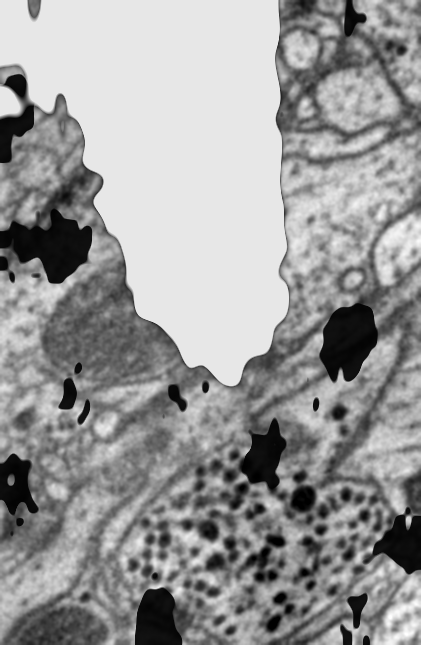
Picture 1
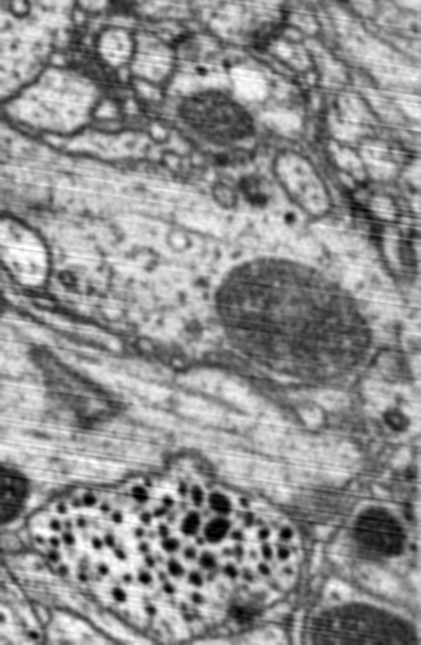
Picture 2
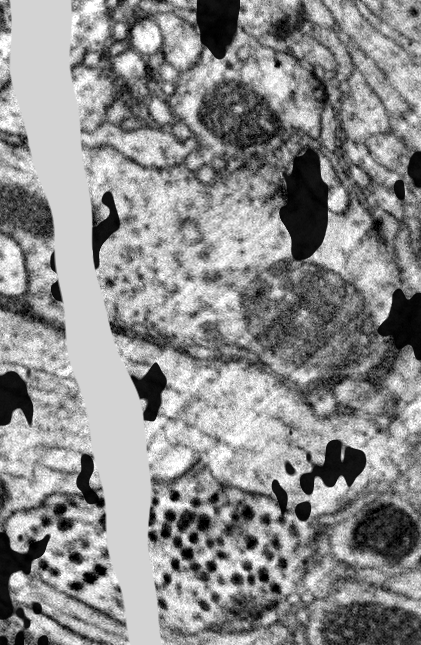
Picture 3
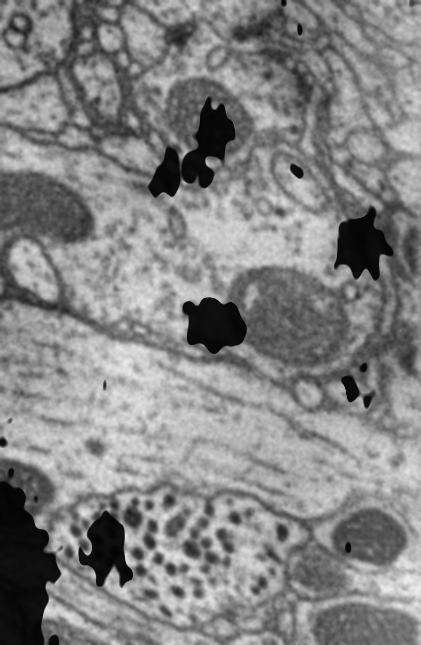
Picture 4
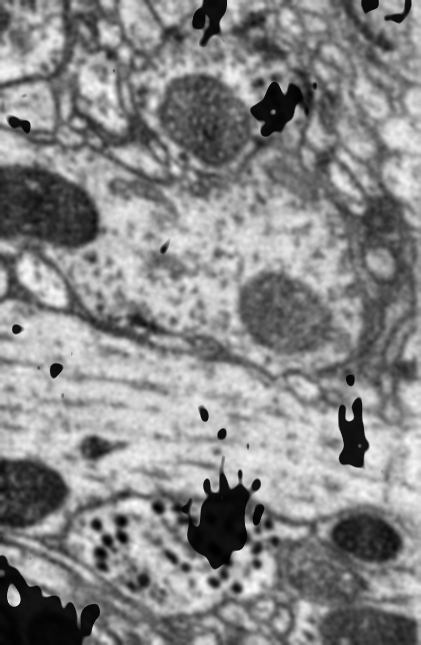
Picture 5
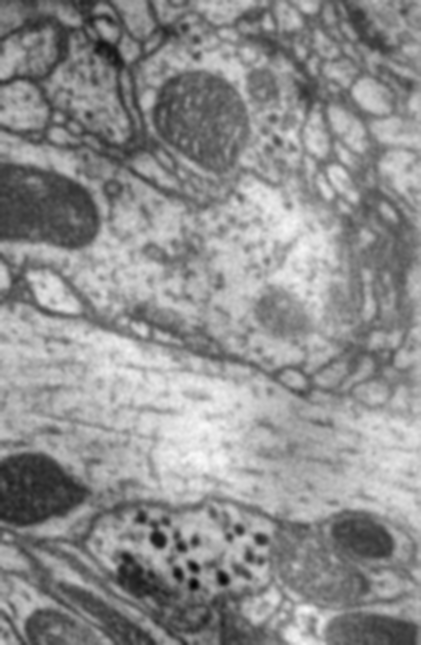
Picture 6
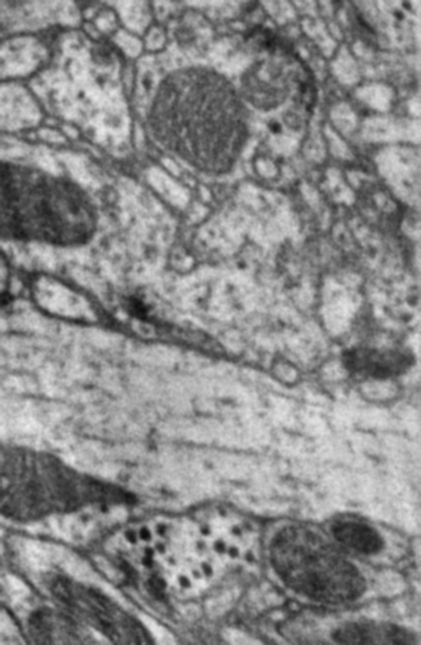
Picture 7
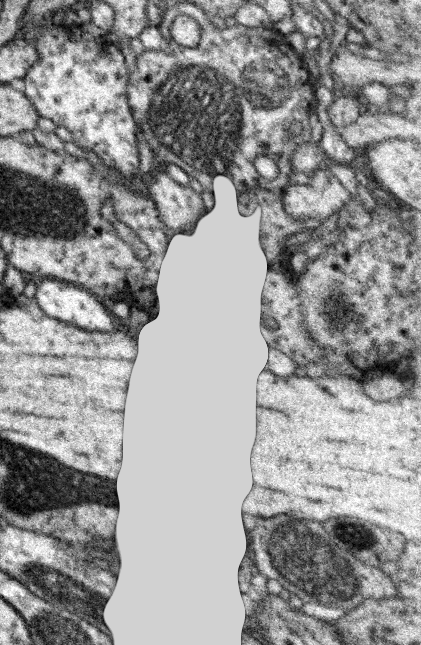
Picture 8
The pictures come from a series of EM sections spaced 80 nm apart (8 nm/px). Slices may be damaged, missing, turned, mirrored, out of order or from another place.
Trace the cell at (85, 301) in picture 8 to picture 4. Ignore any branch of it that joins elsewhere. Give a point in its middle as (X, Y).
(27, 265)

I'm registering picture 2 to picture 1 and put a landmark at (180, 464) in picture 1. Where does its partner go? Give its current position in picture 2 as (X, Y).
(240, 464)

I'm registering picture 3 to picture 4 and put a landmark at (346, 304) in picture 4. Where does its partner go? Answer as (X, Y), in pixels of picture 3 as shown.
(363, 302)

